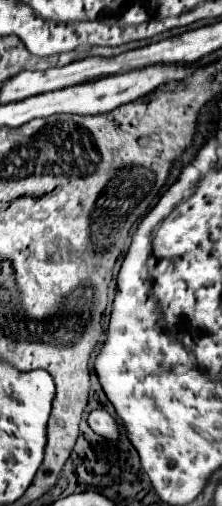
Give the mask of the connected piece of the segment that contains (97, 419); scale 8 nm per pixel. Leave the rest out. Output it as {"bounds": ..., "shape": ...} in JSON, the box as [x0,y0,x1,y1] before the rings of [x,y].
{"bounds":[89,409,119,439],"shape":[[[95,409],[89,413],[89,427],[97,433],[97,435],[103,435],[103,439],[117,439],[119,437],[119,431],[117,431],[117,423],[115,419],[103,411],[103,409]]]}

